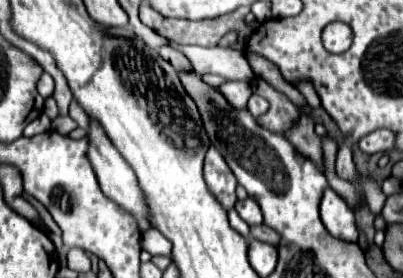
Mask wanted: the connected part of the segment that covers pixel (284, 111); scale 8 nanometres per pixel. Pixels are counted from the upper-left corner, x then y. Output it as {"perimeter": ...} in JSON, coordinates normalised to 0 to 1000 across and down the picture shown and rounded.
{"perimeter":[[[625,284],[620,306],[625,306],[625,327],[630,327],[630,335],[660,349],[665,371],[670,371],[665,406],[655,406],[655,414],[640,421],[645,442],[655,435],[665,464],[695,471],[695,478],[705,478],[715,457],[725,457],[725,435],[739,428],[739,392],[734,392],[734,378],[730,378],[705,335],[690,335],[685,320],[675,320],[675,313],[670,313],[660,291],[650,291],[650,284]]]}

